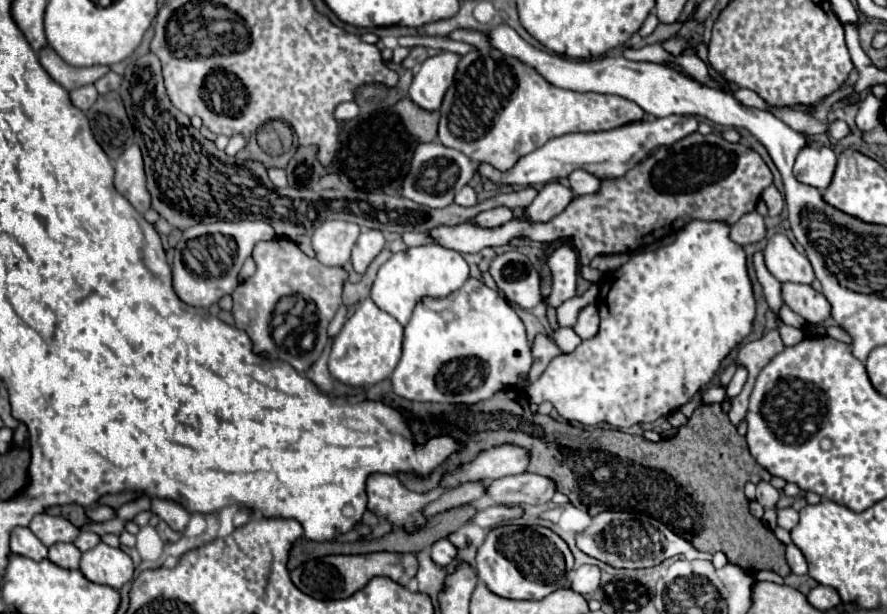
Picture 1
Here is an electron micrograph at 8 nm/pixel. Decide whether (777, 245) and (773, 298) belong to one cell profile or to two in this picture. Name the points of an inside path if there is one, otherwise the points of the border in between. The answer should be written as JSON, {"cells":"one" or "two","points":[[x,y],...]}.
{"cells":"two","points":[[762,252],[762,254],[764,255],[765,265],[767,266],[769,273],[771,273],[771,275],[773,275],[775,279],[778,279],[782,284]]}

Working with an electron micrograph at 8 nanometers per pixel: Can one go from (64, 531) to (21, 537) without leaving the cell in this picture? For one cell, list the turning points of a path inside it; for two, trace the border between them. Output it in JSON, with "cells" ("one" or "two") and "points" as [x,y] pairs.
{"cells":"two","points":[[29,526],[35,537],[48,548]]}

